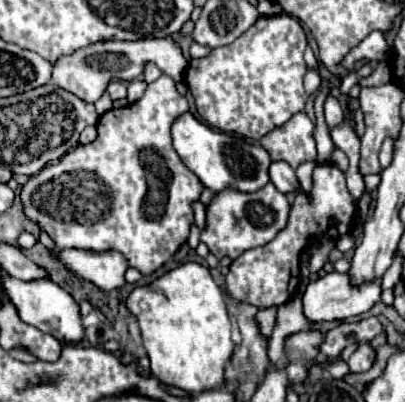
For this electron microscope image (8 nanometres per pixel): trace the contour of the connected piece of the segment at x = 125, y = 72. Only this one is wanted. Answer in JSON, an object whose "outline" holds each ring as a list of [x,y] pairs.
{"outline":[[[146,38],[146,40],[136,40],[136,42],[110,40],[110,42],[92,44],[88,48],[74,52],[72,56],[60,58],[52,72],[52,84],[72,92],[84,102],[96,102],[112,80],[126,80],[126,82],[136,80],[144,72],[146,62],[154,62],[174,82],[182,82],[186,68],[188,68],[188,62],[182,56],[180,44],[172,38]]]}

